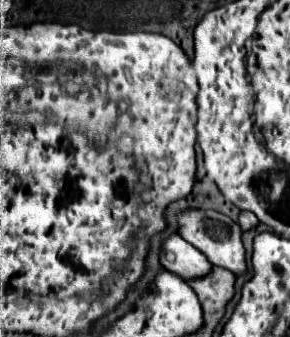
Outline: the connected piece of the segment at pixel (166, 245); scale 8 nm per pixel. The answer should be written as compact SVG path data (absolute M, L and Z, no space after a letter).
M170 234L162 242L160 264L166 270L176 272L184 280L188 280L190 276L204 276L204 272L208 272L208 268L212 268L212 264L206 260L206 256L178 234Z

